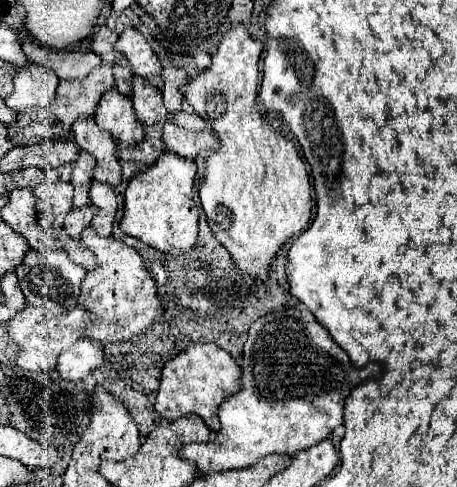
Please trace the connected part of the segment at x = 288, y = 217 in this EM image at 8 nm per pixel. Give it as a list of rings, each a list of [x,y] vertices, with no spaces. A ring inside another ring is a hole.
[[[237,24],[221,40],[217,52],[211,54],[213,66],[199,74],[197,78],[187,80],[187,84],[183,86],[183,94],[191,108],[199,116],[203,116],[207,124],[211,124],[221,144],[213,152],[213,156],[207,158],[205,178],[199,188],[199,198],[207,214],[209,228],[215,234],[215,238],[227,248],[239,270],[251,274],[253,278],[265,280],[269,276],[271,258],[277,256],[279,248],[293,236],[299,236],[309,226],[313,196],[308,169],[305,162],[299,158],[297,148],[277,128],[271,128],[267,120],[261,120],[261,114],[255,110],[259,56],[261,44],[249,36],[243,24]]]

